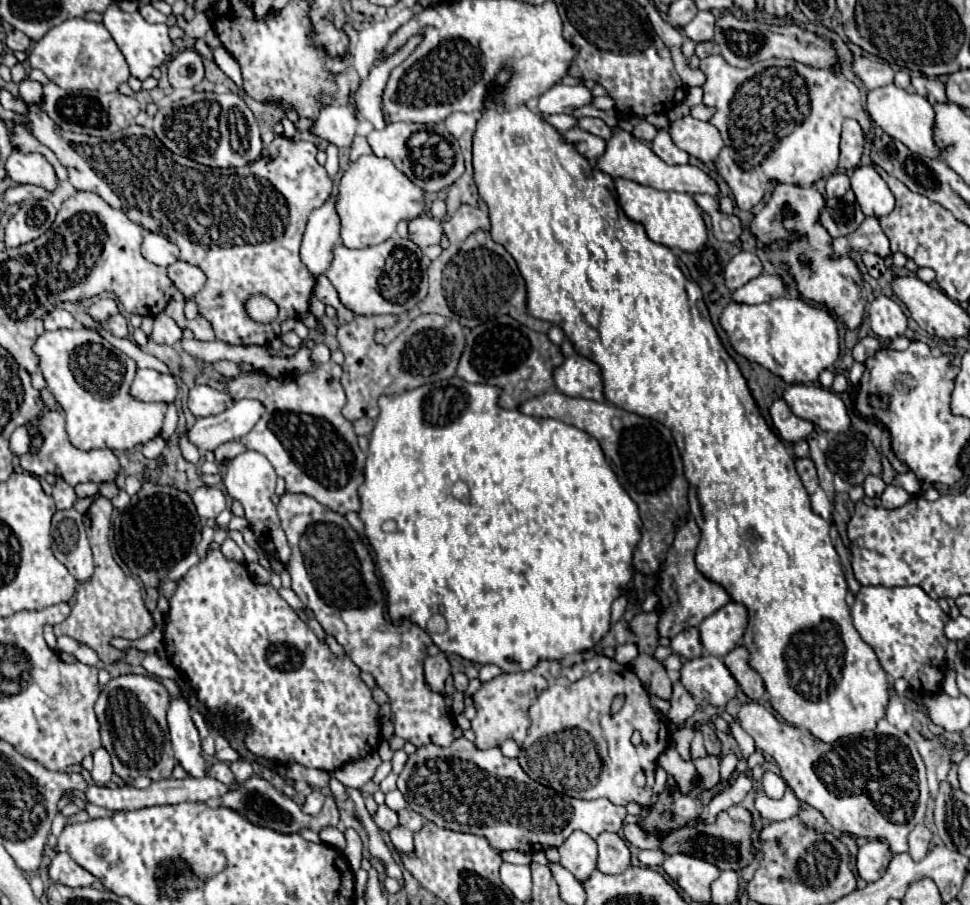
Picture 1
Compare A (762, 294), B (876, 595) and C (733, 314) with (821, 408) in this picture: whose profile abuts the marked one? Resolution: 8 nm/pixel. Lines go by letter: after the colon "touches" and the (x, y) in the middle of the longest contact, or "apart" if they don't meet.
A: apart
B: apart
C: touches (802, 384)

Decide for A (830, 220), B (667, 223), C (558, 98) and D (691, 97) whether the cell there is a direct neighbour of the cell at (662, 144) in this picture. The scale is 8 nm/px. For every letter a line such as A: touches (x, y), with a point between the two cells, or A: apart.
A: apart
B: apart
C: apart
D: apart

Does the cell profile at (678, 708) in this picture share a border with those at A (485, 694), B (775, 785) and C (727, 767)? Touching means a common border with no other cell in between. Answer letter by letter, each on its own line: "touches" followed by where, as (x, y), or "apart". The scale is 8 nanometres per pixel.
A: touches (667, 723)
B: apart
C: apart

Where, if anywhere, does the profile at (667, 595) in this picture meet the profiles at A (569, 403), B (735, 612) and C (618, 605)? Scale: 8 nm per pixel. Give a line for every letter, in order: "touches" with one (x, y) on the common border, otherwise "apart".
A: touches (672, 543)
B: touches (714, 612)
C: apart

